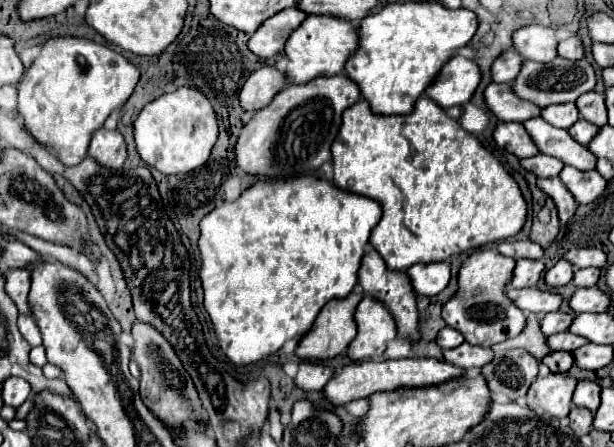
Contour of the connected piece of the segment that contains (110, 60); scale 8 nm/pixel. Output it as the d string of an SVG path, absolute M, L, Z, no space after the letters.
M50 37L42 43L40 55L24 71L18 83L18 113L24 119L26 131L40 145L50 149L64 165L72 167L86 157L92 133L104 125L106 117L114 109L120 109L128 101L138 83L138 77L138 69L106 45L84 37Z

